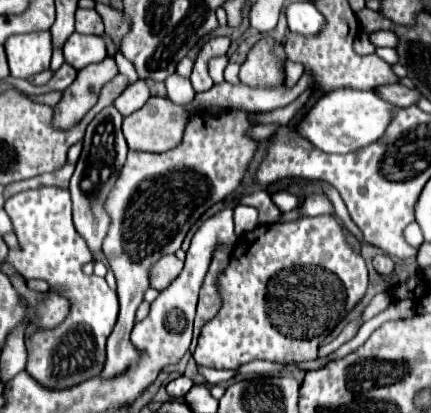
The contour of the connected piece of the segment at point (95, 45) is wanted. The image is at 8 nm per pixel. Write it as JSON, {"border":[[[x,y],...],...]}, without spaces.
{"border":[[[74,32],[64,44],[64,58],[76,70],[82,70],[94,62],[102,62],[106,56],[108,52],[102,36],[84,36]]]}

